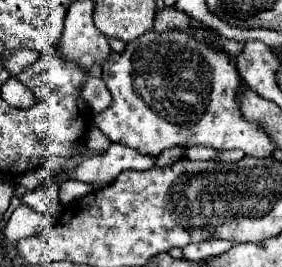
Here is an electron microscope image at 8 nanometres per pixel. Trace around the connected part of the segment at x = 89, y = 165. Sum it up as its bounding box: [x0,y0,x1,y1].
[68,144,156,186]

